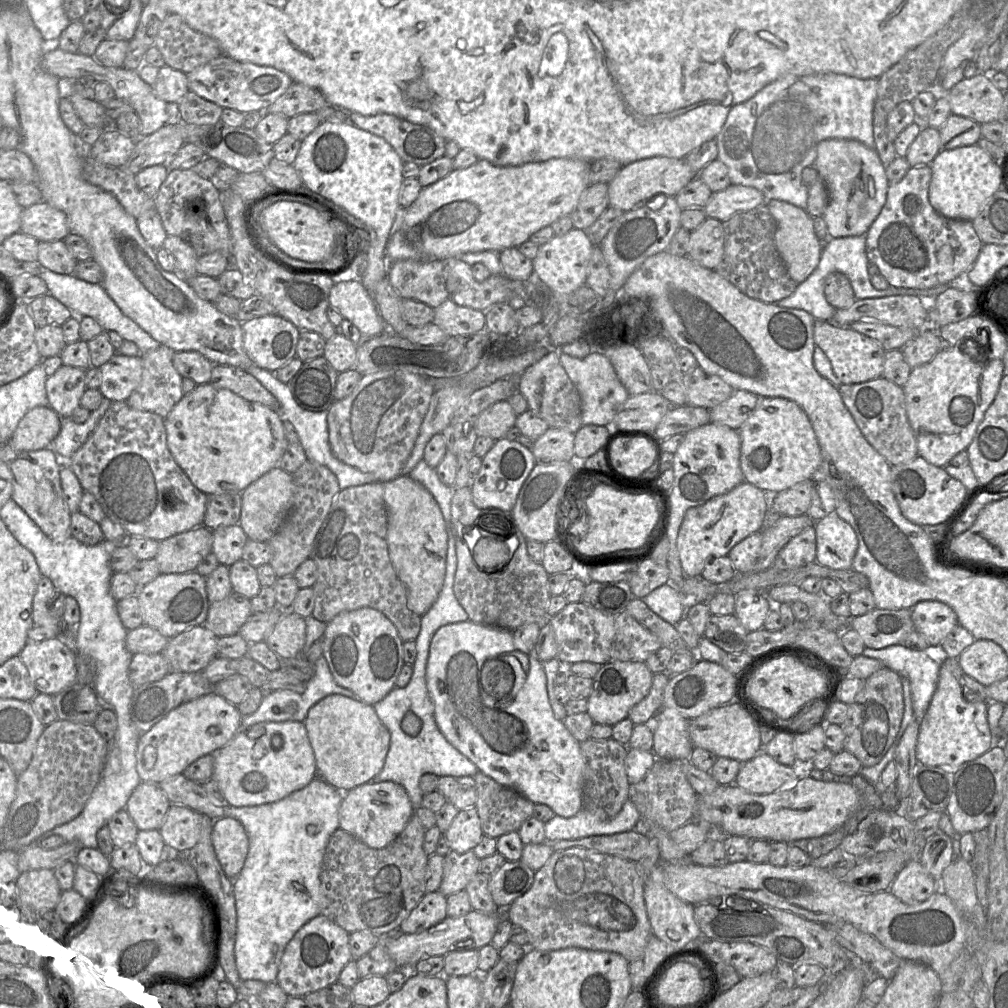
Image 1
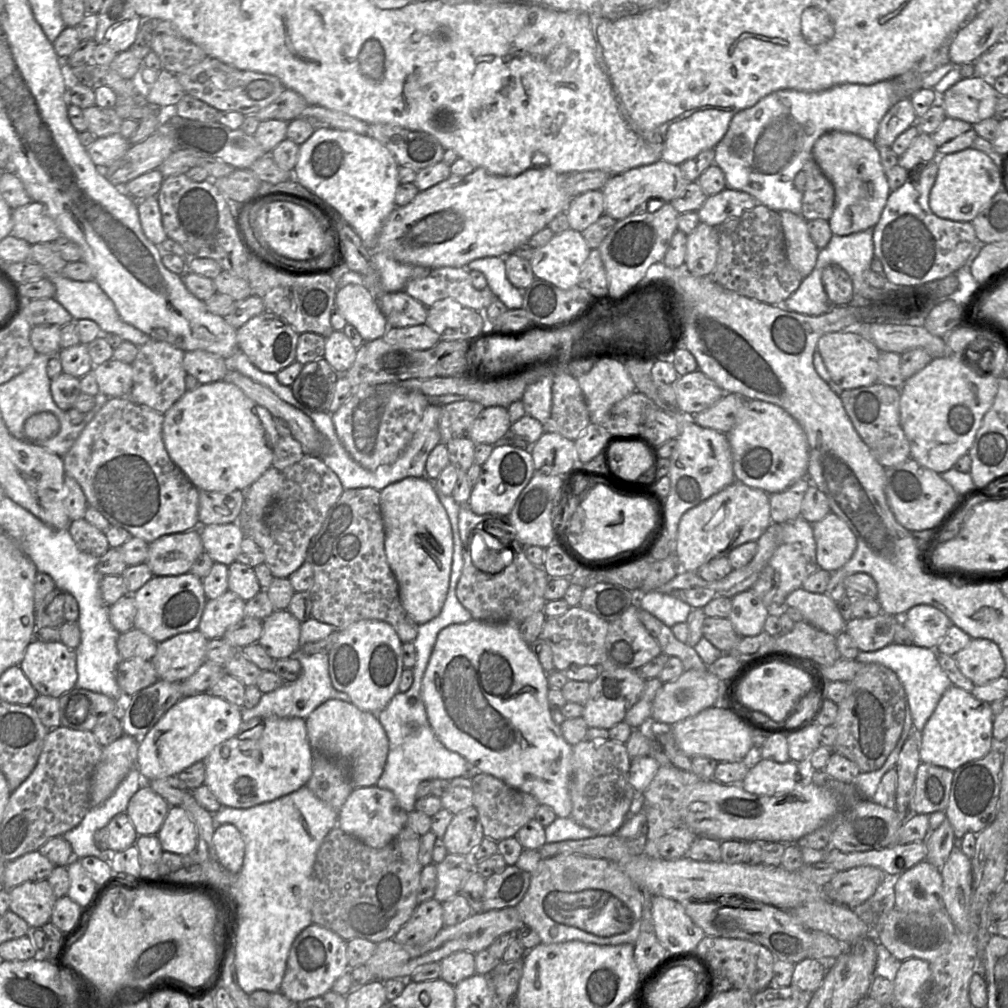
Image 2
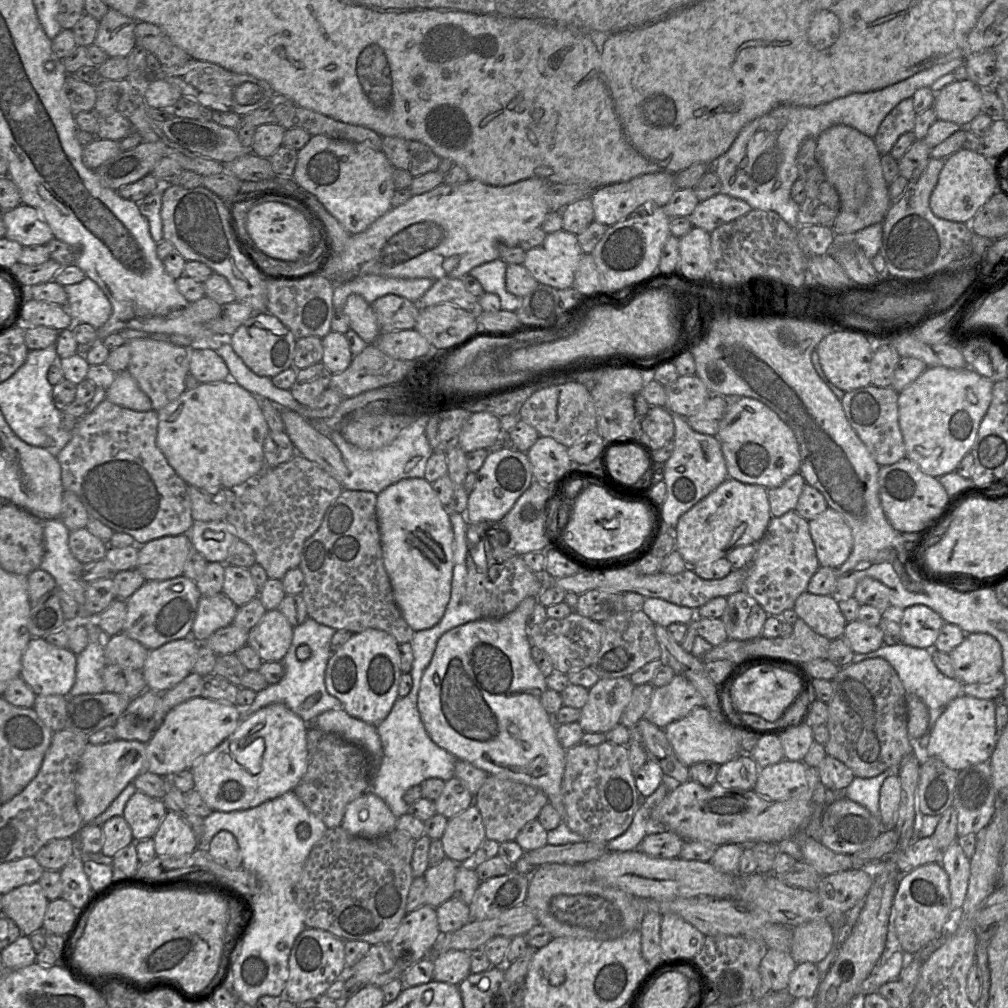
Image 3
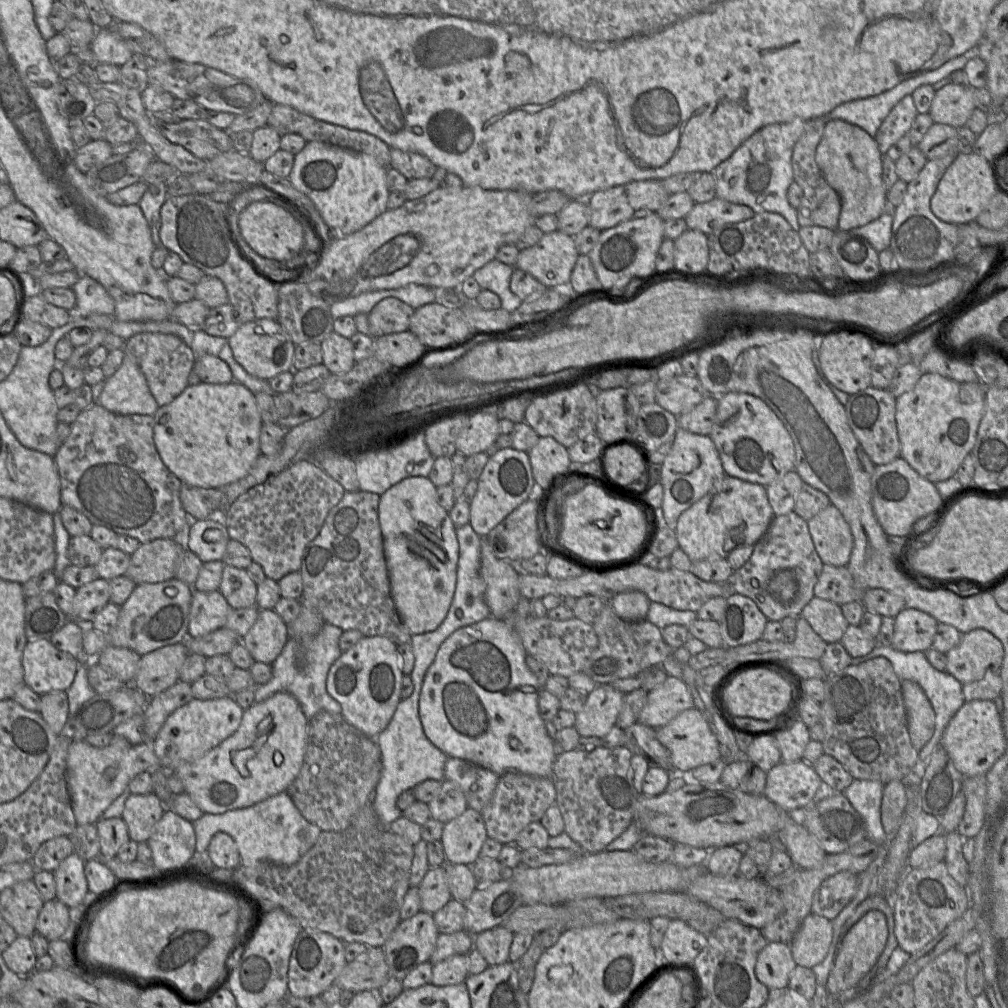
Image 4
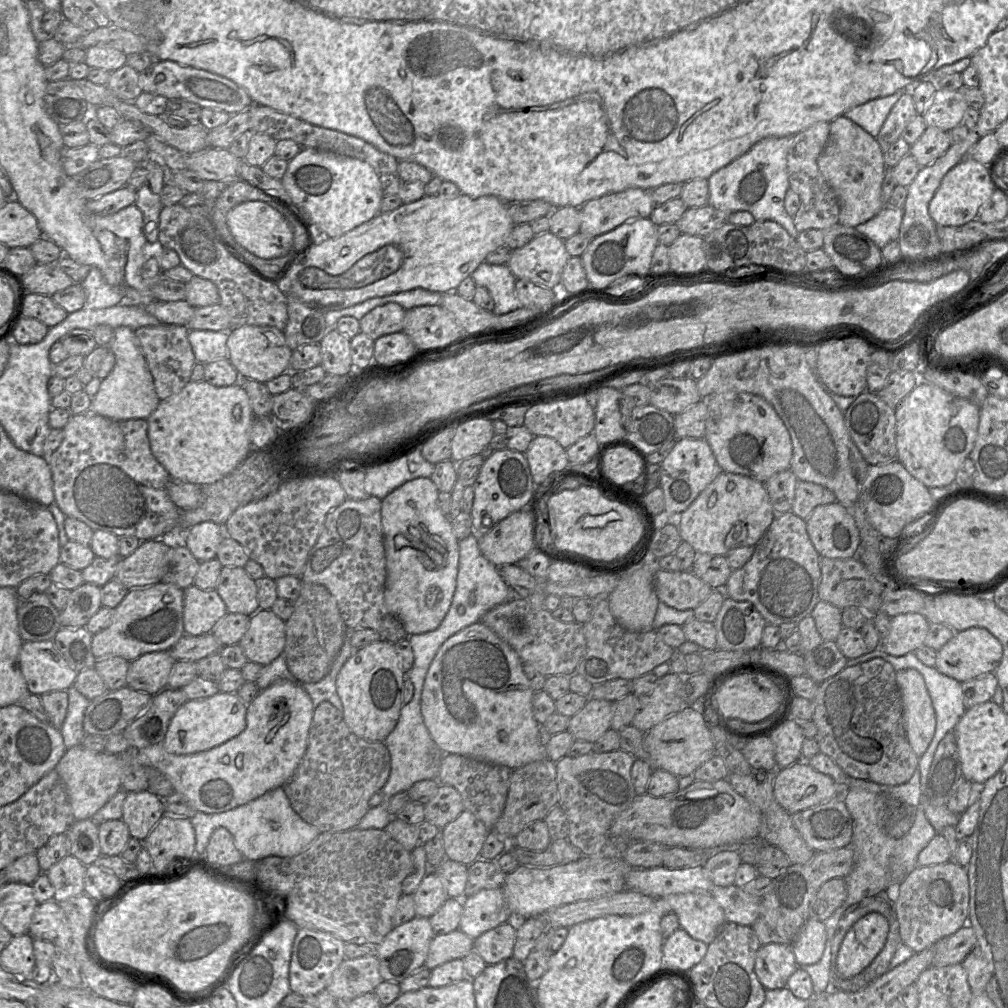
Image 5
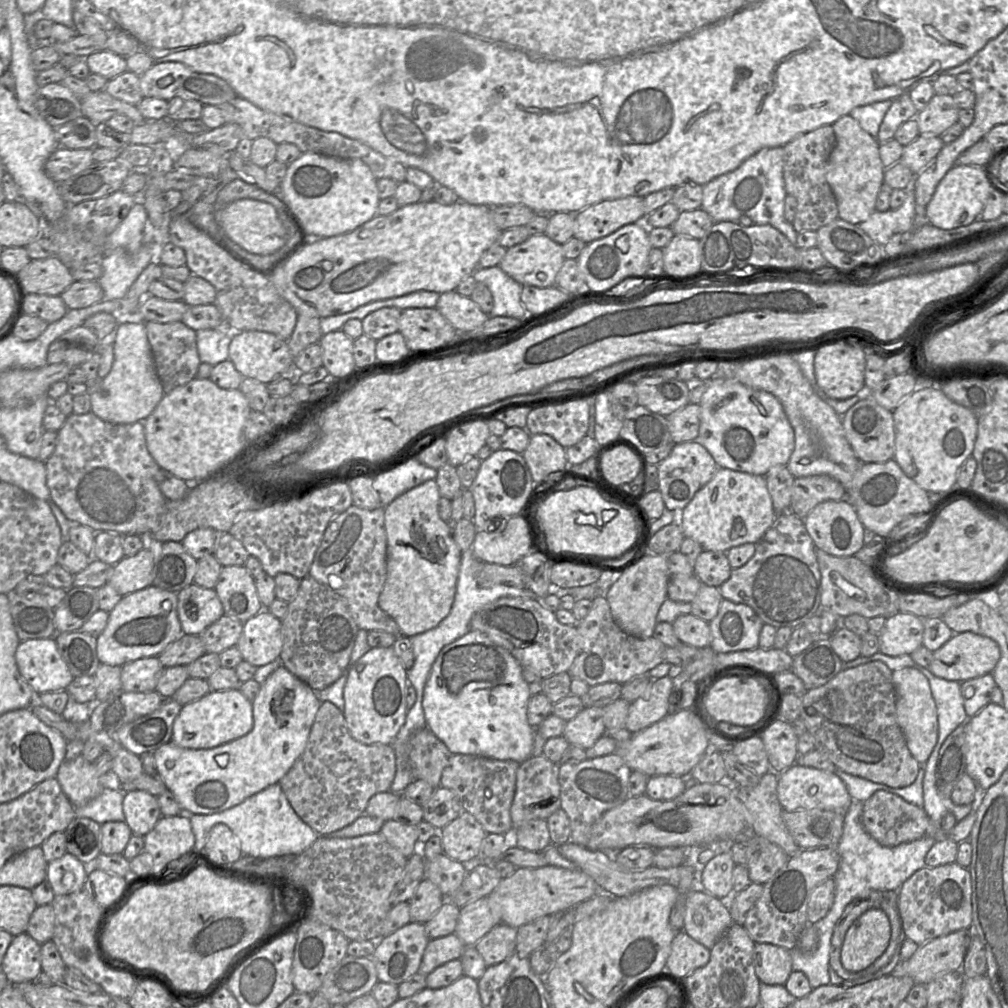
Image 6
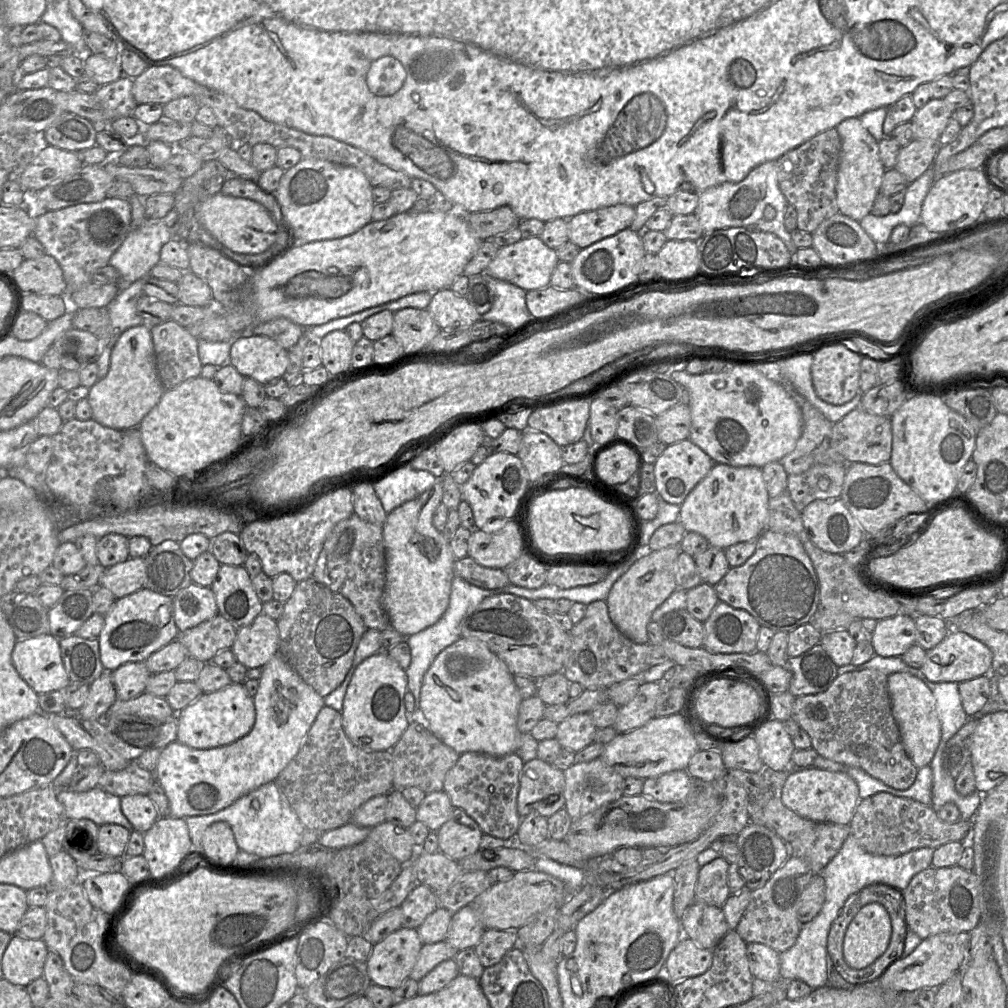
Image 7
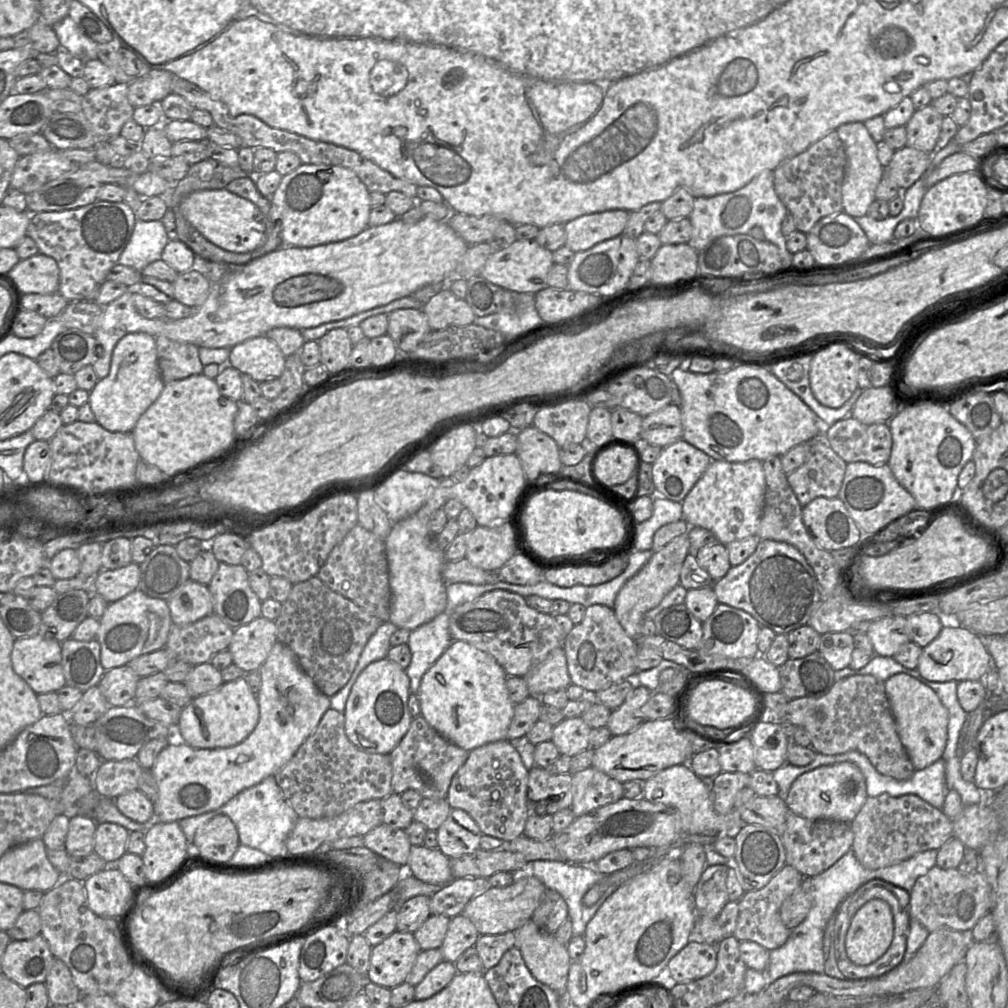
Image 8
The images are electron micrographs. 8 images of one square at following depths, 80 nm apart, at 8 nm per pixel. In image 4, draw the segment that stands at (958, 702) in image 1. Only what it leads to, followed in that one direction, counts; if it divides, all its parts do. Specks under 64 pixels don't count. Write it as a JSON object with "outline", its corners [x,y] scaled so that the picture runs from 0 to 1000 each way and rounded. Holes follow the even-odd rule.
{"outline":[[[985,694],[958,695],[938,720],[933,739],[955,770],[978,769],[998,744],[994,712]]]}

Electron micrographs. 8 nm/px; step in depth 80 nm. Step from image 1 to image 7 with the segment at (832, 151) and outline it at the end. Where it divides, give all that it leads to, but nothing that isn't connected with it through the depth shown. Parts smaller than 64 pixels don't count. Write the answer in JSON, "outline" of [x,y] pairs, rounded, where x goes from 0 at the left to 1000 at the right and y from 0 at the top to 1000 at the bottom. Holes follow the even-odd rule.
{"outline":[[[852,116],[837,118],[829,129],[834,139],[829,180],[830,202],[833,211],[852,220],[864,211],[879,167],[872,155],[872,141],[855,124]]]}

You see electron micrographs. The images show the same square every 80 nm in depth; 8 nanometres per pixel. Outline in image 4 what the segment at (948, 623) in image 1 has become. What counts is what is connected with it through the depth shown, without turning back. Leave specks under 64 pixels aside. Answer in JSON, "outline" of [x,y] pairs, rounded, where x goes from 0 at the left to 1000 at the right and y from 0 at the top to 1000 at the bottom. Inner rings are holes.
{"outline":[[[898,603],[887,612],[884,641],[894,647],[920,646],[925,642],[931,616],[907,603]]]}

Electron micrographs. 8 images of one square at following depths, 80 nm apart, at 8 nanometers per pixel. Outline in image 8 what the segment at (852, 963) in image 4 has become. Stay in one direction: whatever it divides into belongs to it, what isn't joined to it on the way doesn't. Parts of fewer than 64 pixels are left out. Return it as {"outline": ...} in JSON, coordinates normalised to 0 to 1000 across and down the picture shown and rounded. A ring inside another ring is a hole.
{"outline":[[[865,892],[844,913],[838,932],[840,948],[849,957],[862,957],[881,942],[886,928],[883,899],[876,893]]]}

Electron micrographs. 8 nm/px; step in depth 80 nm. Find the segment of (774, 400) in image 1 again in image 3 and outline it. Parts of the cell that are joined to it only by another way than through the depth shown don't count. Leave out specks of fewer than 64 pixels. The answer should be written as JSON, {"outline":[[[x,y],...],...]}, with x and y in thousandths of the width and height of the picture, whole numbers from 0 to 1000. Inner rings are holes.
{"outline":[[[744,394],[721,395],[722,403],[710,432],[722,473],[765,485],[794,467],[794,448],[785,425],[761,402]]]}

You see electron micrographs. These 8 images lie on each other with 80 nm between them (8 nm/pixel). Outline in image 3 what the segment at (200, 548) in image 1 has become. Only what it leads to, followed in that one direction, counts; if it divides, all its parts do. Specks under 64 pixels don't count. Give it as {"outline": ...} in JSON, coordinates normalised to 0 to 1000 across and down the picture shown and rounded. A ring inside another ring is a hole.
{"outline":[[[187,530],[150,536],[138,543],[135,564],[145,576],[182,571],[183,560],[190,545]]]}

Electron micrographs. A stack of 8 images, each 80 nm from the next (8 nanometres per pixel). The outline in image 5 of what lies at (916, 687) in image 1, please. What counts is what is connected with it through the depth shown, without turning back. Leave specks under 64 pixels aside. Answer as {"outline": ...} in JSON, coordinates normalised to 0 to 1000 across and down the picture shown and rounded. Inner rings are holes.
{"outline":[[[873,642],[861,647],[853,652],[841,654],[840,661],[847,661],[863,654],[873,652],[882,657],[890,667],[895,664],[906,663],[914,668],[918,675],[920,685],[922,687],[929,709],[929,730],[930,738],[938,731],[938,729],[946,724],[947,720],[956,709],[958,702],[955,695],[955,687],[953,678],[949,675],[933,668],[928,662],[922,662],[916,659],[907,647],[903,647],[897,651],[885,651],[877,647]]]}

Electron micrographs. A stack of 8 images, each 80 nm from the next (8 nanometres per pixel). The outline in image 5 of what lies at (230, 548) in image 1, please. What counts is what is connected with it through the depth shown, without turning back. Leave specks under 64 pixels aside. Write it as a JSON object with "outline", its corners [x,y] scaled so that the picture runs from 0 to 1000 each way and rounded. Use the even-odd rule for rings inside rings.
{"outline":[[[209,517],[192,521],[185,528],[184,542],[199,558],[213,555],[223,533],[222,523]]]}

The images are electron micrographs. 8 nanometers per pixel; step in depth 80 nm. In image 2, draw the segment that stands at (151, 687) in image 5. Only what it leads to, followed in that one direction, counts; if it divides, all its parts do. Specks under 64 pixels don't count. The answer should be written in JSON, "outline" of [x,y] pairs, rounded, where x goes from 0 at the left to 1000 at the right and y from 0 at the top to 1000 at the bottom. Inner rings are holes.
{"outline":[[[194,624],[157,638],[150,656],[158,674],[181,677],[190,671],[204,657],[206,636]]]}

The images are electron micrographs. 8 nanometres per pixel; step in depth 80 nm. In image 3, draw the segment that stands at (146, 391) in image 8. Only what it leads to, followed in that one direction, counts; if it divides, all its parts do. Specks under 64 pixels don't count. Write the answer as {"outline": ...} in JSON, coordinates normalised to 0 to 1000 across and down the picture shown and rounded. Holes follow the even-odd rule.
{"outline":[[[126,366],[115,371],[113,378],[105,386],[105,396],[134,408],[151,407],[148,394],[138,385]]]}

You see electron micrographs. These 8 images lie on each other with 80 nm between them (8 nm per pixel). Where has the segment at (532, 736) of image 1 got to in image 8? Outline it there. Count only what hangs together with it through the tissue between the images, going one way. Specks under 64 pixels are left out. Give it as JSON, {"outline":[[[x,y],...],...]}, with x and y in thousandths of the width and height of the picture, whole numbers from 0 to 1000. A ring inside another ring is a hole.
{"outline":[[[449,635],[417,676],[416,684],[412,688],[417,698],[417,710],[437,729],[462,745],[483,737],[502,734],[511,702],[502,682],[503,671],[500,664],[485,648],[463,637]]]}

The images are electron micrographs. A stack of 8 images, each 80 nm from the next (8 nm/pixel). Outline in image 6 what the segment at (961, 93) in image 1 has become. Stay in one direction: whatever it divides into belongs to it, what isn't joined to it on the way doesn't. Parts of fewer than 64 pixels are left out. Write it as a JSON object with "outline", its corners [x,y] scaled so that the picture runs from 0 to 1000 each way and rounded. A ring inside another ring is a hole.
{"outline":[[[927,93],[920,105],[909,114],[915,134],[933,135],[950,120],[951,107],[944,94]]]}

